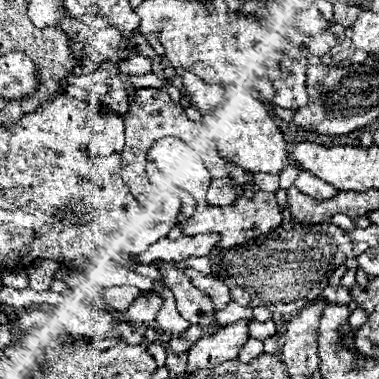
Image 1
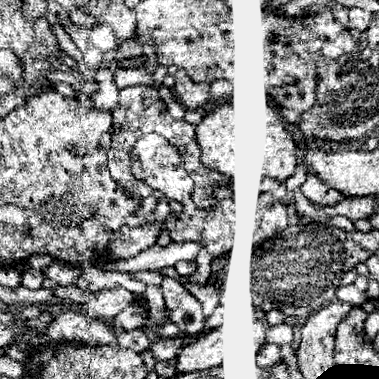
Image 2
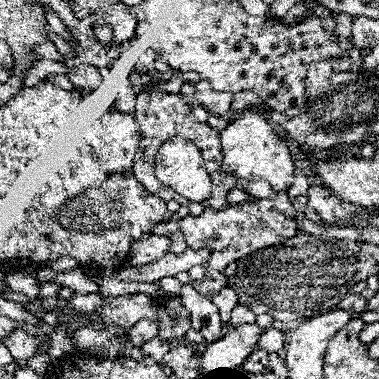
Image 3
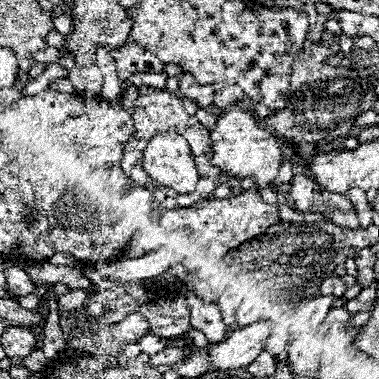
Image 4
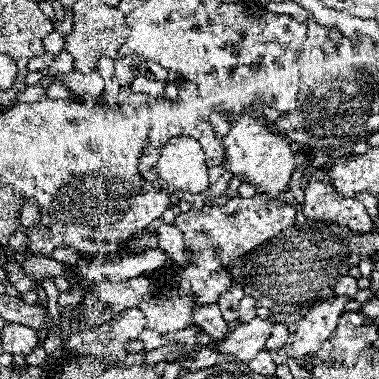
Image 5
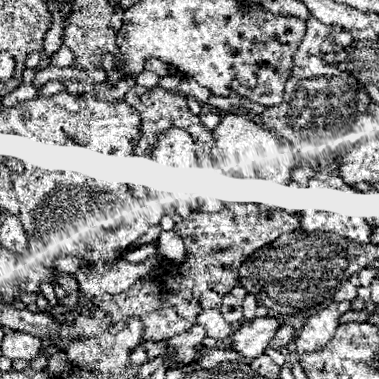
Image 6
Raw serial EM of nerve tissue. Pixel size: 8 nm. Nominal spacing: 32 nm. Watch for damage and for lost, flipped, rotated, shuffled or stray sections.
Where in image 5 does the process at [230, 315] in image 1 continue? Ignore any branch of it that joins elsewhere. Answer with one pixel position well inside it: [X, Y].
[248, 310]

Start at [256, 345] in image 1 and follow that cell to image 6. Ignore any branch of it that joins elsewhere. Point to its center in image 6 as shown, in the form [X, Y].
[264, 366]

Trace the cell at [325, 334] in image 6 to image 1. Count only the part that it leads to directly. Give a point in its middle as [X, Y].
[300, 355]

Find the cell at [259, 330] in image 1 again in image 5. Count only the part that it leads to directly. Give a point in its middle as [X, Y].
[281, 335]

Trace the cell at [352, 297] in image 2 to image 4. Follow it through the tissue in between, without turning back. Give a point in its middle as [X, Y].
[333, 284]

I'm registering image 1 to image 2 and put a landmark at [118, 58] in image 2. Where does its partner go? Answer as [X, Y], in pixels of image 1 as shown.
[123, 62]

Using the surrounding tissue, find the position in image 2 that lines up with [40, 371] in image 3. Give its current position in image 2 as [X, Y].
[21, 362]

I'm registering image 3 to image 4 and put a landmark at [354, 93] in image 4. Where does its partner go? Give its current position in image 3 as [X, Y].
[365, 99]

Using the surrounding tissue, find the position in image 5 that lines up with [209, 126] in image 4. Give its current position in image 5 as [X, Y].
[222, 129]

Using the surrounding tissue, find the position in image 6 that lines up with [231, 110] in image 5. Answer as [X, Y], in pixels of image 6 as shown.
[220, 103]

